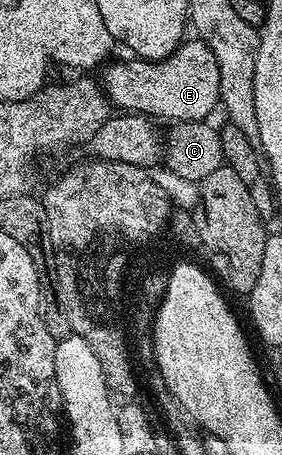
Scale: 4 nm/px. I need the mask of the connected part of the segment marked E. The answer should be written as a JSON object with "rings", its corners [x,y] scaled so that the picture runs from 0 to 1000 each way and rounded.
{"rings":[[[702,84],[660,86],[578,134],[514,130],[390,134],[355,156],[351,185],[390,226],[426,244],[489,248],[546,264],[631,268],[730,266],[780,226],[773,141],[759,116]]]}

